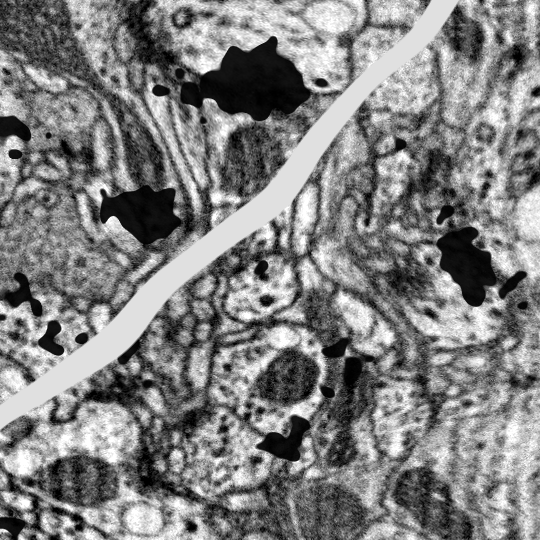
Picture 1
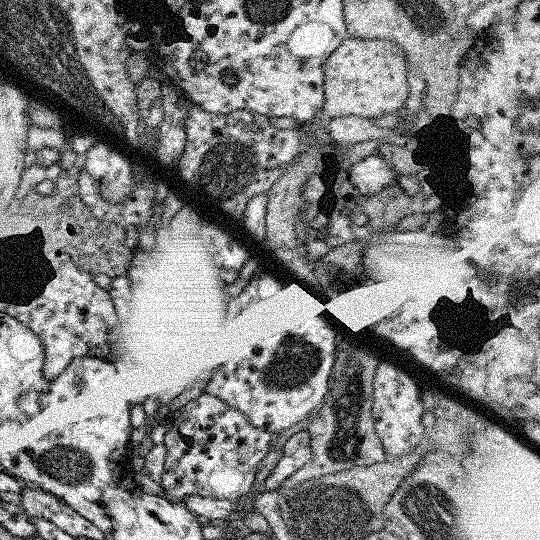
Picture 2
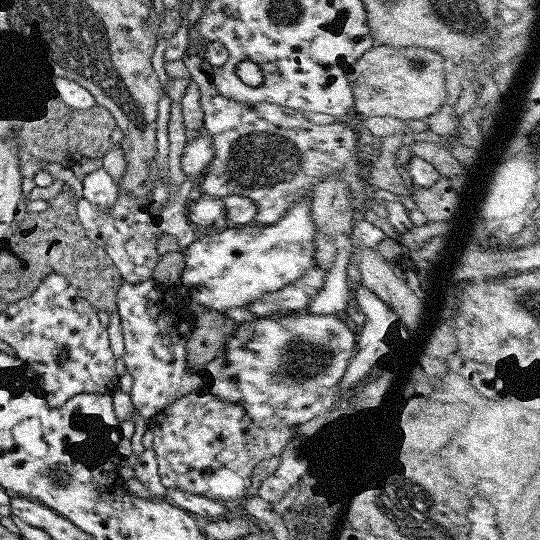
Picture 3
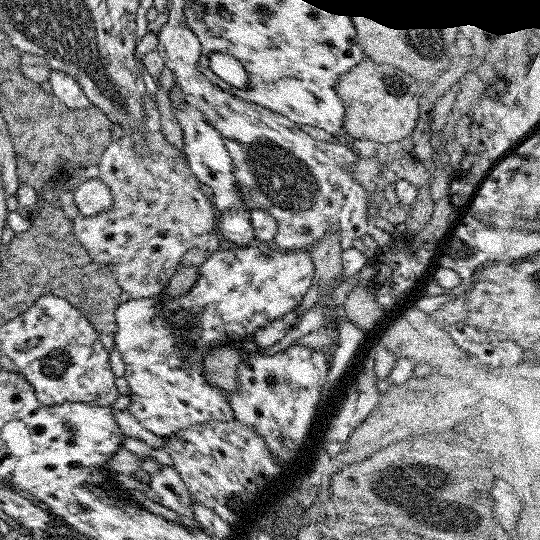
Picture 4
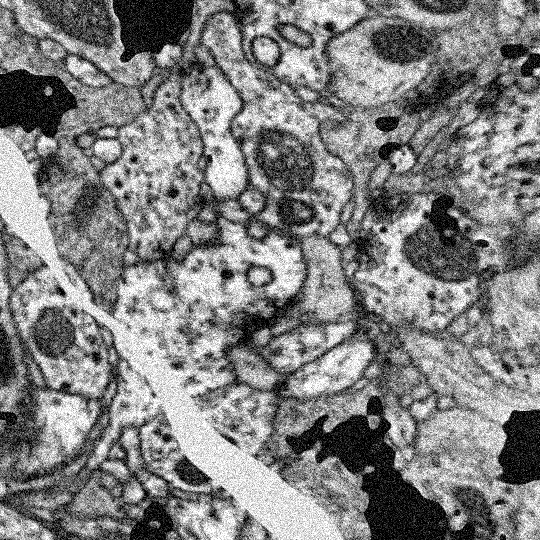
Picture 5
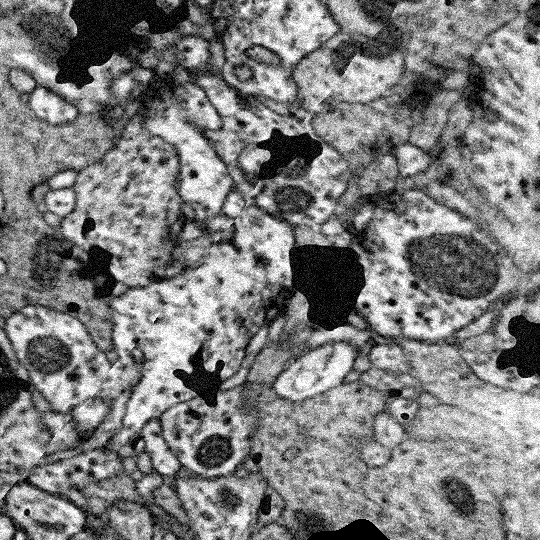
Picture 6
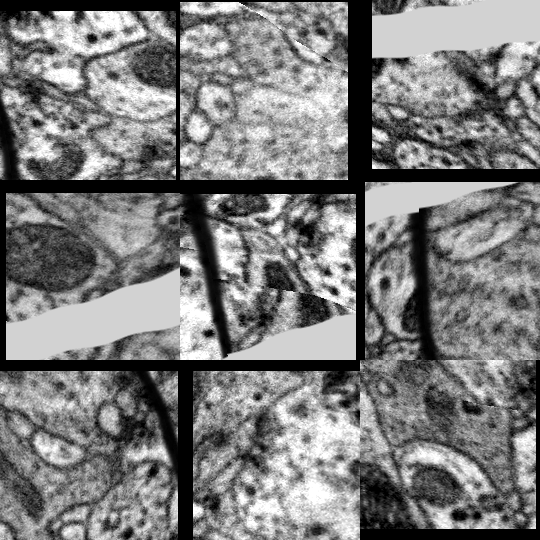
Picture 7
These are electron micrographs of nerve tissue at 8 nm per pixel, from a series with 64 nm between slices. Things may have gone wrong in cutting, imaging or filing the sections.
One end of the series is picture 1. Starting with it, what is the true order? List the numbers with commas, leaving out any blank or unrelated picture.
1, 2, 3, 4, 5, 6, 7

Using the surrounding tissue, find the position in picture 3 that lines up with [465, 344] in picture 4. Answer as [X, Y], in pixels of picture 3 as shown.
[460, 374]

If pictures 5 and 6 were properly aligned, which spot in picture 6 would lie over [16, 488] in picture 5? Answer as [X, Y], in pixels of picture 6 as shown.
[42, 469]

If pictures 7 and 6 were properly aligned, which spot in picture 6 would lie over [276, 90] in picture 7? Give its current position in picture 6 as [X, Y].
[460, 409]

